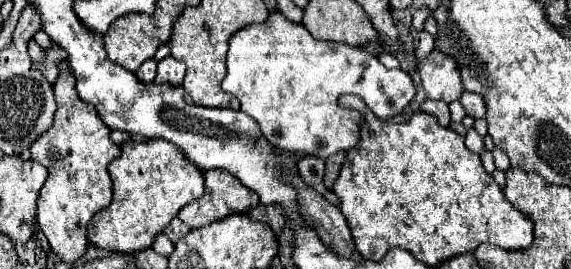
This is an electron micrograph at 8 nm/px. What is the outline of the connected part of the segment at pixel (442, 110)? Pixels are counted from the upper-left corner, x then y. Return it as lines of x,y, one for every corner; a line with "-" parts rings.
426,99
426,101
422,103
422,111
426,111
426,113
434,115
434,117
438,119
438,123
440,123
440,125
444,125
444,127
448,127
448,125
450,125
450,109
448,109
448,105
446,105
446,103

